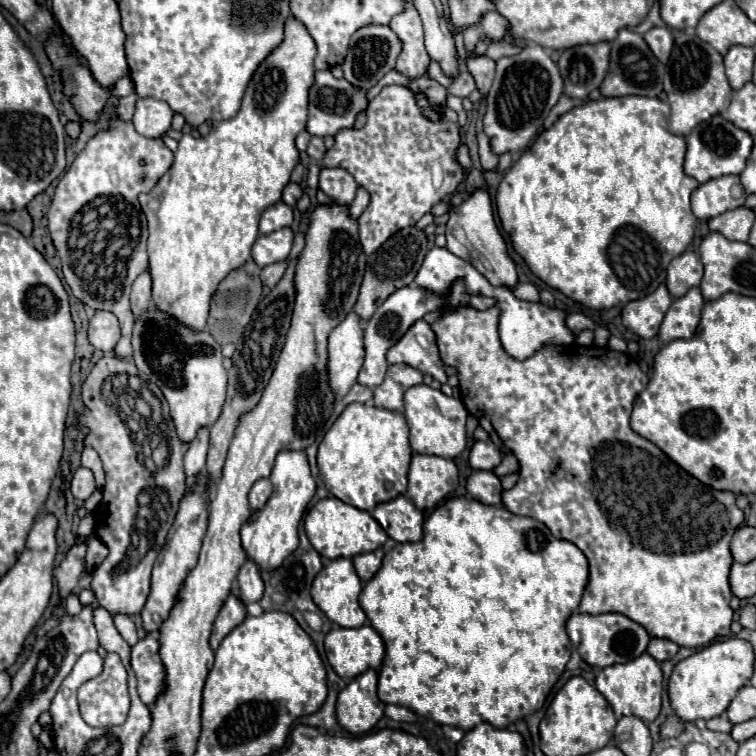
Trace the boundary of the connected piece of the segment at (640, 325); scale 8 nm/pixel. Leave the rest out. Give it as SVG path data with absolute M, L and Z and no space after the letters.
M660 285L654 293L630 301L622 309L622 323L626 329L634 331L642 339L652 339L658 335L664 313L668 311L672 299L666 285Z

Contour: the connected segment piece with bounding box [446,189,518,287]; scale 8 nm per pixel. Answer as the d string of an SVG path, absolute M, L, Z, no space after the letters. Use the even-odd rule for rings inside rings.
M474 189L472 193L468 193L468 197L460 205L452 207L446 227L448 227L446 229L446 239L448 239L446 249L448 251L452 251L460 259L468 261L470 265L474 265L496 287L500 287L500 285L514 287L518 283L514 261L506 253L506 243L496 227L490 195L486 189ZM456 229L462 229L460 237L456 235Z

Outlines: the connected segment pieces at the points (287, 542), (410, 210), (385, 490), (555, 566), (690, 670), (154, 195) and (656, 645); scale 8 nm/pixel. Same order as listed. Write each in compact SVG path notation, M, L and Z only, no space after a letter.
M280 451L274 463L270 481L274 485L274 491L268 503L262 509L254 511L240 529L242 549L246 551L248 559L260 567L260 571L278 569L282 561L296 551L298 523L316 491L316 483L310 475L310 467L304 451Z
M386 85L368 105L368 123L362 129L340 131L334 137L334 147L322 159L326 167L346 169L372 195L368 209L358 217L360 243L366 255L372 255L396 231L414 225L438 201L452 195L464 179L464 169L456 161L458 115L446 105L432 105L432 109L438 113L438 121L424 115L414 89Z
M350 403L318 447L318 469L332 495L362 511L372 511L378 503L406 493L410 457L408 425L402 413Z
M452 497L446 499L424 523L424 539L416 543L398 543L394 545L382 561L380 571L372 581L368 581L360 593L360 605L370 619L372 627L380 633L382 641L386 643L386 657L378 671L378 697L384 703L402 705L416 715L432 719L440 725L452 725L462 731L474 729L478 723L490 723L492 727L508 727L516 719L522 719L534 711L538 711L544 701L548 699L552 687L556 685L558 677L564 673L566 663L572 653L572 643L566 635L566 621L577 609L588 581L588 561L584 553L570 541L558 539L550 533L550 529L530 517L520 517L510 513L506 507L492 507L484 505L476 499L468 497Z
M728 637L722 641L714 641L708 647L696 651L688 659L680 661L668 681L668 697L674 713L682 721L696 719L712 719L722 715L740 687L746 685L752 677L754 653L748 641L738 637Z
M288 19L286 31L284 31L284 41L282 45L278 45L256 69L256 73L252 75L252 81L246 89L246 95L242 99L242 107L238 111L238 115L234 119L228 121L220 121L216 125L212 125L210 133L202 139L194 139L192 135L182 135L182 139L178 141L178 151L174 153L174 165L168 169L168 173L162 177L162 187L160 183L156 183L156 187L150 193L142 193L140 195L140 205L142 211L148 219L148 273L152 277L152 303L158 311L168 313L172 319L176 319L178 323L186 325L188 329L204 329L206 327L206 319L208 319L208 309L210 309L210 299L216 291L216 287L220 285L220 281L226 279L226 275L234 269L240 269L248 259L250 259L250 249L258 237L258 223L262 213L274 205L280 197L282 197L282 189L284 185L290 181L290 173L294 169L294 165L298 163L296 157L296 145L294 139L296 135L306 129L306 117L308 117L308 89L312 85L312 77L314 77L314 55L316 55L316 45L310 37L310 33L304 29L304 25L300 25L296 19Z
M650 639L648 643L648 649L646 649L656 661L666 661L666 659L672 659L676 653L678 653L678 645L668 641L668 639Z

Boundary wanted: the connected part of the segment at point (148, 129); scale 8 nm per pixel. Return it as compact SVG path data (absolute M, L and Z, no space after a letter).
M154 97L138 99L134 113L134 129L148 139L164 137L172 123L172 109L164 101L156 101Z

